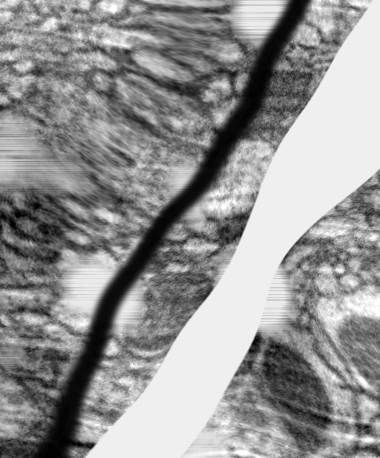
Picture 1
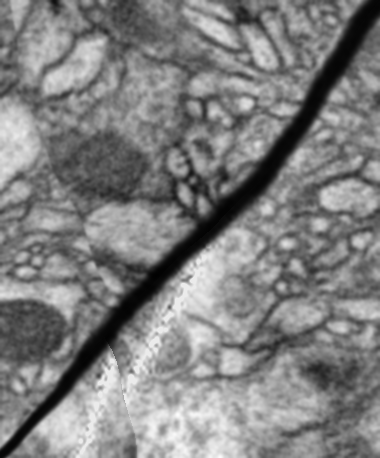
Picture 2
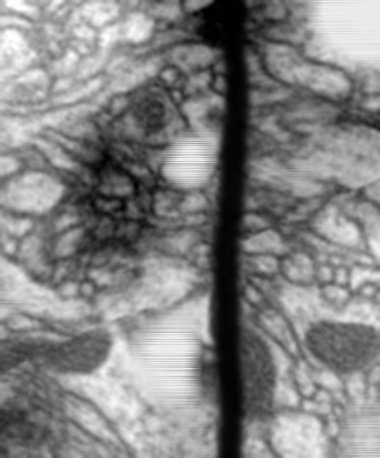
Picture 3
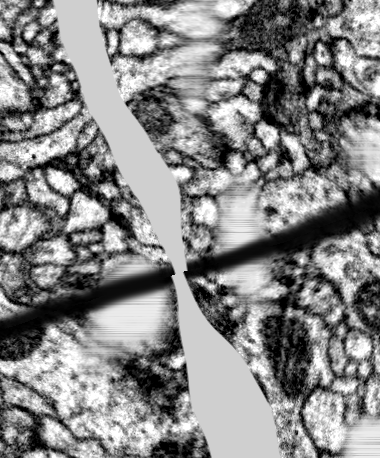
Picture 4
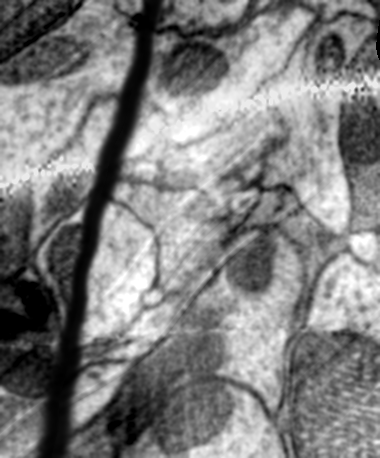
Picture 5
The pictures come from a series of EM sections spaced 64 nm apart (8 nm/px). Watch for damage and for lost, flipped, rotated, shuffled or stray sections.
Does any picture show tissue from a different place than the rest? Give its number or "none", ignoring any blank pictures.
5

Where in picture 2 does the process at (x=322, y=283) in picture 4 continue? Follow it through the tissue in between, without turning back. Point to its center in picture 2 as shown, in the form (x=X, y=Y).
(x=88, y=321)

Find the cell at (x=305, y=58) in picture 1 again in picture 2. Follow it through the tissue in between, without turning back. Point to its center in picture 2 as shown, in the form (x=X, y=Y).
(x=79, y=104)

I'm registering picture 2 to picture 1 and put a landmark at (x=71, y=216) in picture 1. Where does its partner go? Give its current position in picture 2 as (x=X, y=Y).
(x=287, y=225)

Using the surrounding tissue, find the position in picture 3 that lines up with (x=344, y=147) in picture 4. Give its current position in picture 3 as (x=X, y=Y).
(x=255, y=137)

